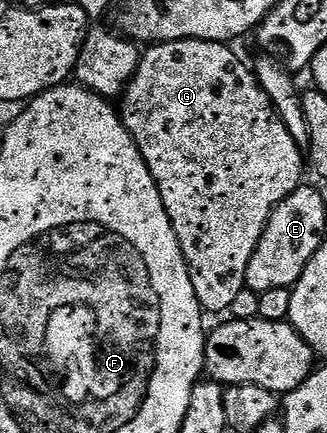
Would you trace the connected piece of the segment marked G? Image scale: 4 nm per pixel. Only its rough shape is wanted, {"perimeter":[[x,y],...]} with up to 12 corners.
{"perimeter":[[220,41],[142,52],[121,121],[206,314],[307,161]]}

